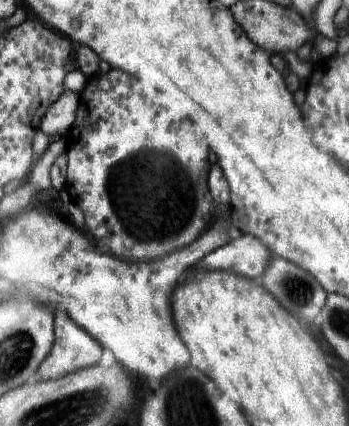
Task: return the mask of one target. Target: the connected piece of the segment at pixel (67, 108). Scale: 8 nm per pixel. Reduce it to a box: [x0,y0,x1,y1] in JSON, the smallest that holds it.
[40,92,80,138]

